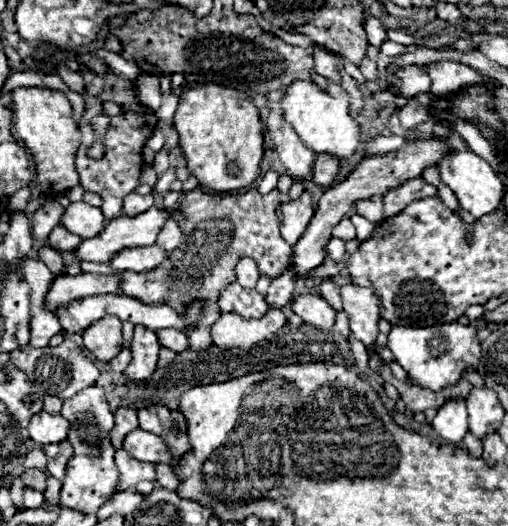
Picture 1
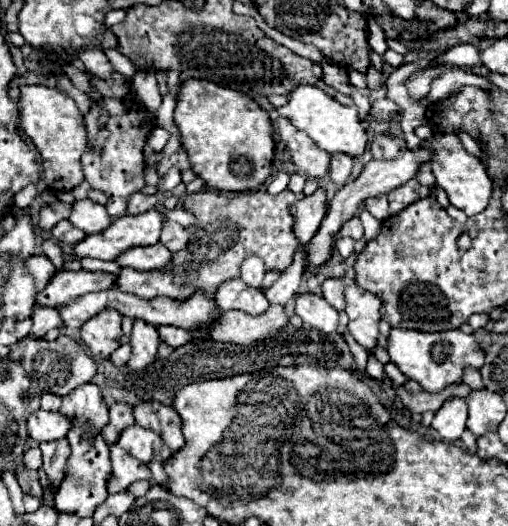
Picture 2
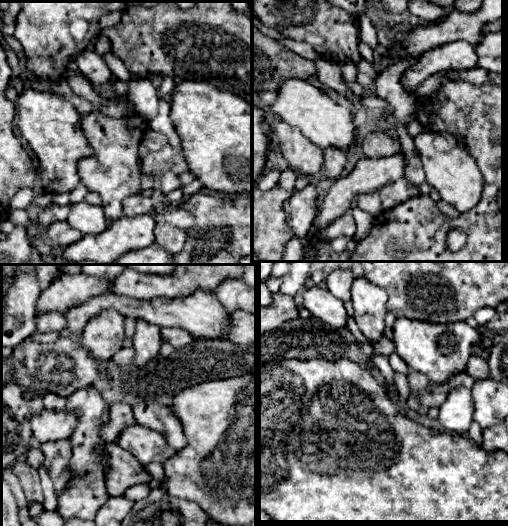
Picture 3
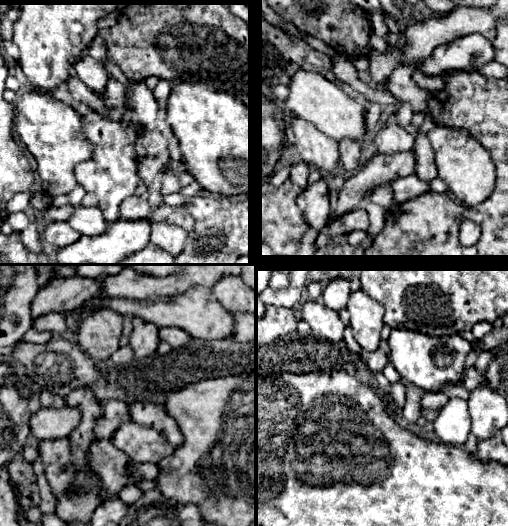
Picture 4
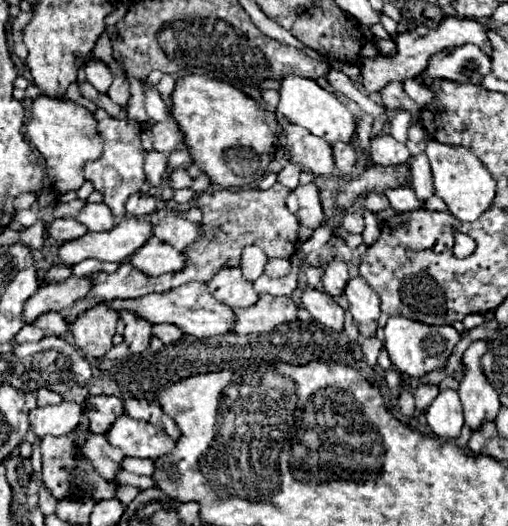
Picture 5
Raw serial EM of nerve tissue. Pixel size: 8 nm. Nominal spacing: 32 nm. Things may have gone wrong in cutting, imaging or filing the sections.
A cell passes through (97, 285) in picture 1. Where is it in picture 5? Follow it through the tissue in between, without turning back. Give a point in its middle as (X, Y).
(58, 296)

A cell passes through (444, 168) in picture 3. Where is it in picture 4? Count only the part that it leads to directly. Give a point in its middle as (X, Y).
(463, 164)

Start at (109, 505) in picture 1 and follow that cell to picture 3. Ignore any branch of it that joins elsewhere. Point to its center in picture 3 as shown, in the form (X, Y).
(116, 508)

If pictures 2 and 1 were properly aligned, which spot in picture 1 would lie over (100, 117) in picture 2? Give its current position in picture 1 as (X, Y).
(97, 119)

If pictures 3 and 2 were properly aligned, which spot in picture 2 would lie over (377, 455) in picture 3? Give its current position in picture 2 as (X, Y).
(370, 461)

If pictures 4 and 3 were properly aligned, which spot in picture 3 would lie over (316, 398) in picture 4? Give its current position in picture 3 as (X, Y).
(319, 385)

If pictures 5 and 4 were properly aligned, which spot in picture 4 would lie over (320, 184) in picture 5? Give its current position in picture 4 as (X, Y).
(326, 182)

